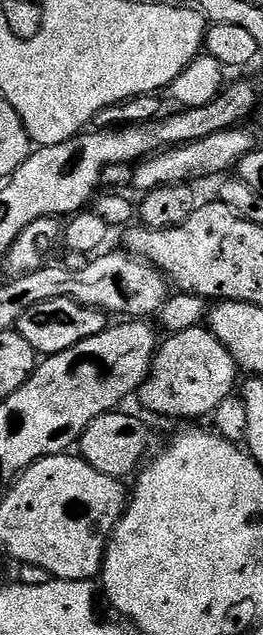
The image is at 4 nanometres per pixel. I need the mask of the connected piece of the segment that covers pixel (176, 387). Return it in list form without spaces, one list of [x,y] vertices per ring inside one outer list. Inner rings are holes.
[[[200,327],[198,329],[190,329],[189,331],[181,331],[180,333],[172,333],[160,344],[156,354],[155,362],[151,365],[151,371],[147,375],[147,380],[143,382],[142,387],[137,390],[137,398],[148,409],[151,413],[156,413],[159,417],[207,417],[210,418],[214,414],[217,407],[221,407],[224,399],[229,399],[237,389],[237,381],[235,385],[235,373],[237,374],[237,366],[233,355],[229,355],[229,351],[225,351],[223,346],[218,339],[211,334],[210,328]]]

